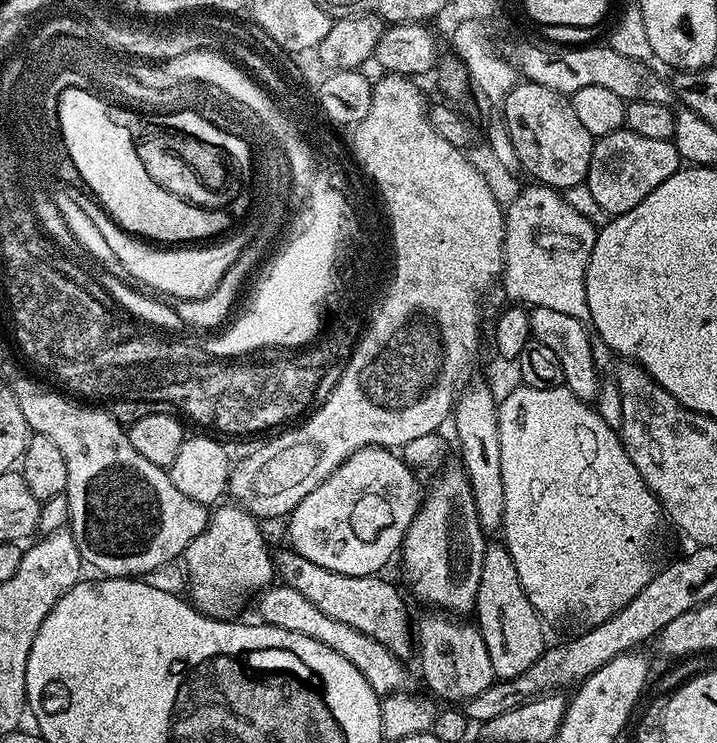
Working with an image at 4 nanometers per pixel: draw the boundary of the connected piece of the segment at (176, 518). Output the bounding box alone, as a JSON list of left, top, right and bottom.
[14,374,209,578]

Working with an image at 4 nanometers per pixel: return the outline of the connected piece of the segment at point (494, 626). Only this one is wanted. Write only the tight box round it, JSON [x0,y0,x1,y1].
[474,543,545,680]

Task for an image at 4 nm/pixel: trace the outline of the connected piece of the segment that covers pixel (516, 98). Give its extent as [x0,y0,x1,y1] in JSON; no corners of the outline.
[504,83,594,190]

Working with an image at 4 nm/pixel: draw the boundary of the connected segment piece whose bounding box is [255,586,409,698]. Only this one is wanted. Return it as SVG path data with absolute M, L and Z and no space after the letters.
M287 586L276 587L265 588L255 601L255 603L257 602L256 612L260 615L257 617L263 623L278 626L282 630L294 630L298 634L306 634L310 638L322 642L322 646L330 646L330 650L342 654L342 658L346 658L346 662L350 662L356 667L358 674L362 674L362 678L366 678L366 682L370 682L370 686L381 698L391 696L393 692L405 691L409 687L408 672L404 669L405 661L386 650L380 642L374 642L366 634L354 630L354 626L346 626L346 622L326 618L326 614L322 614L322 610L316 609L306 598L302 598L302 594L298 594L298 590Z

